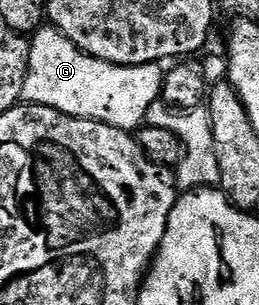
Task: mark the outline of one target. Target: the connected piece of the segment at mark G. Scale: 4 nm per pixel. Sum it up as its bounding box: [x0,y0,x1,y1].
[21,25,164,131]

